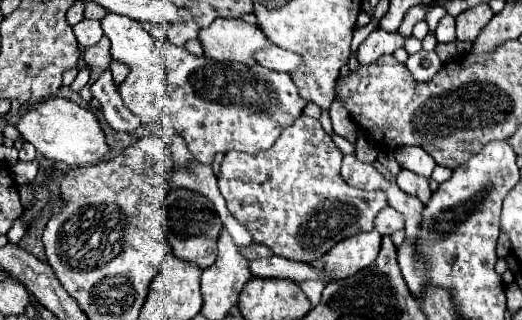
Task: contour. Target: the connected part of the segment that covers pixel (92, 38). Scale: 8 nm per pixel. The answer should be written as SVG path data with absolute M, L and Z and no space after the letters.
M81 20L79 24L73 26L73 32L77 36L77 42L83 48L97 44L101 40L101 36L103 36L103 28L101 28L99 20Z

